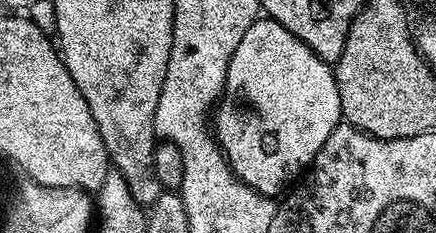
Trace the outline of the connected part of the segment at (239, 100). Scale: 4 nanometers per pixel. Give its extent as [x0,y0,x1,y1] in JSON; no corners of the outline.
[212,16,342,198]

